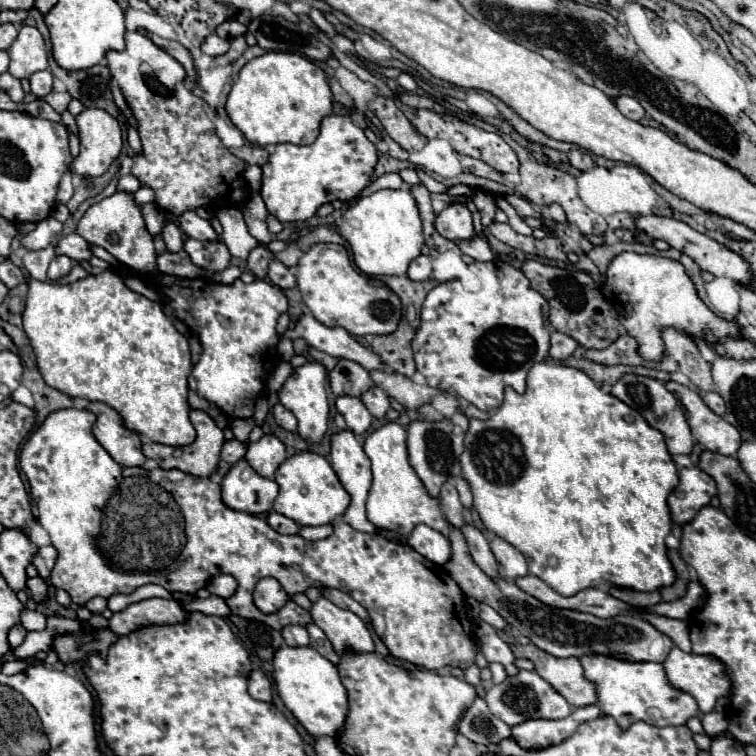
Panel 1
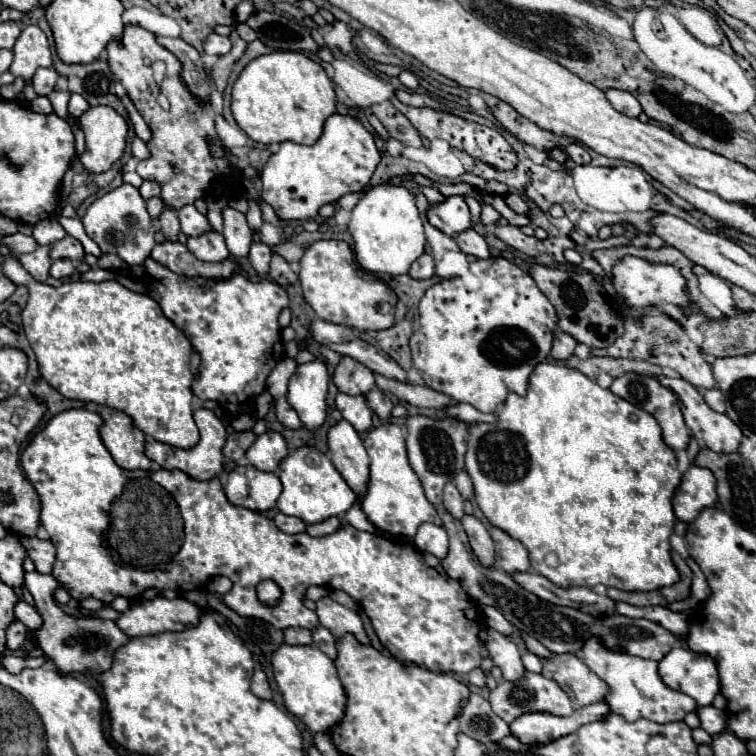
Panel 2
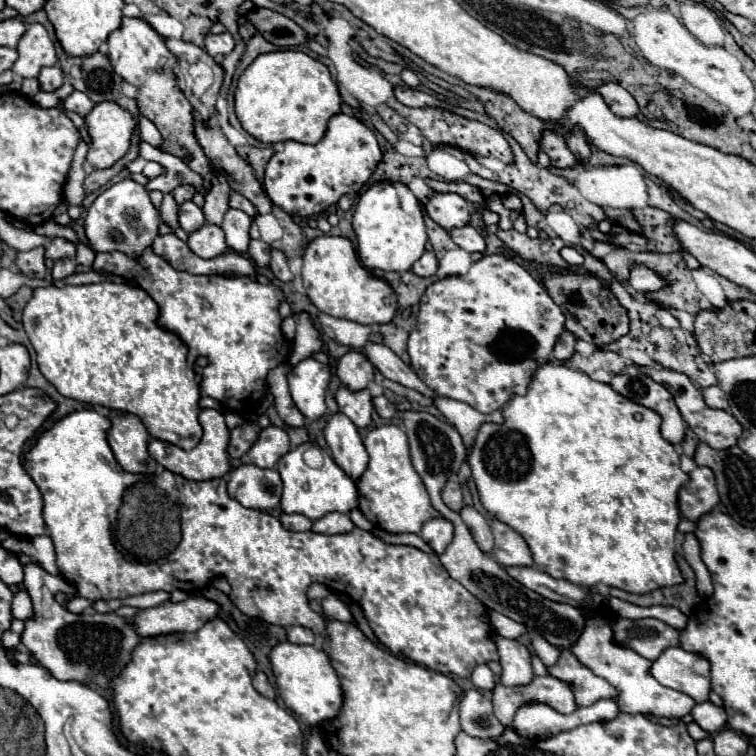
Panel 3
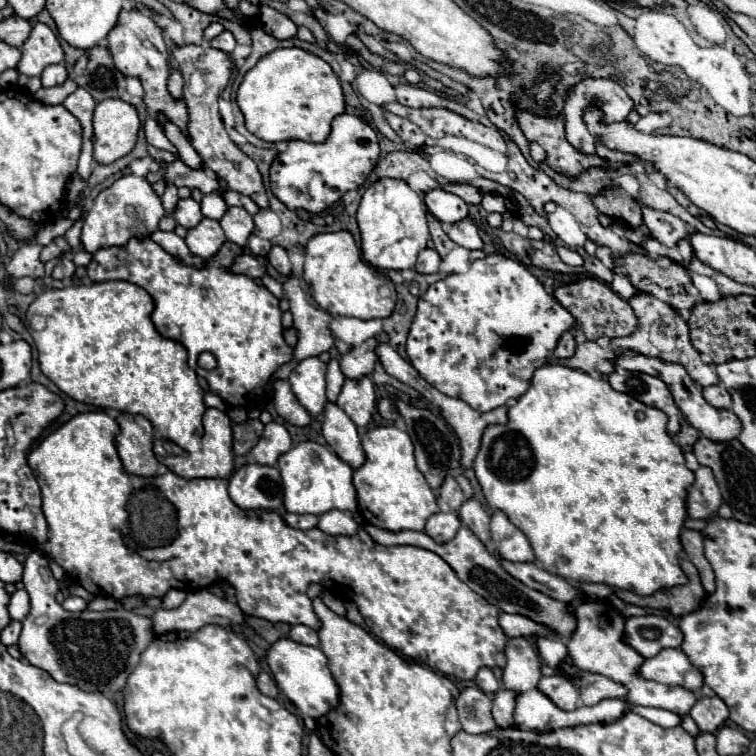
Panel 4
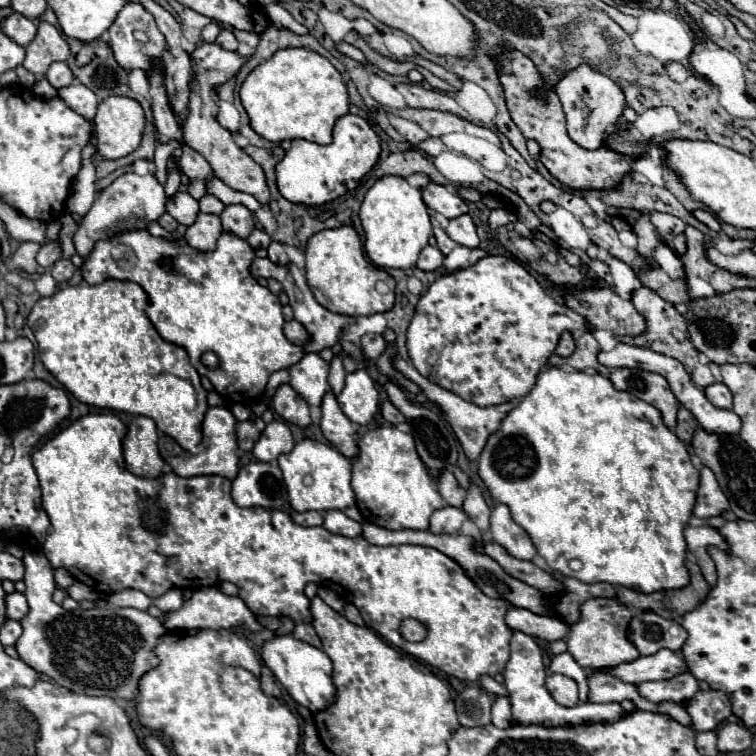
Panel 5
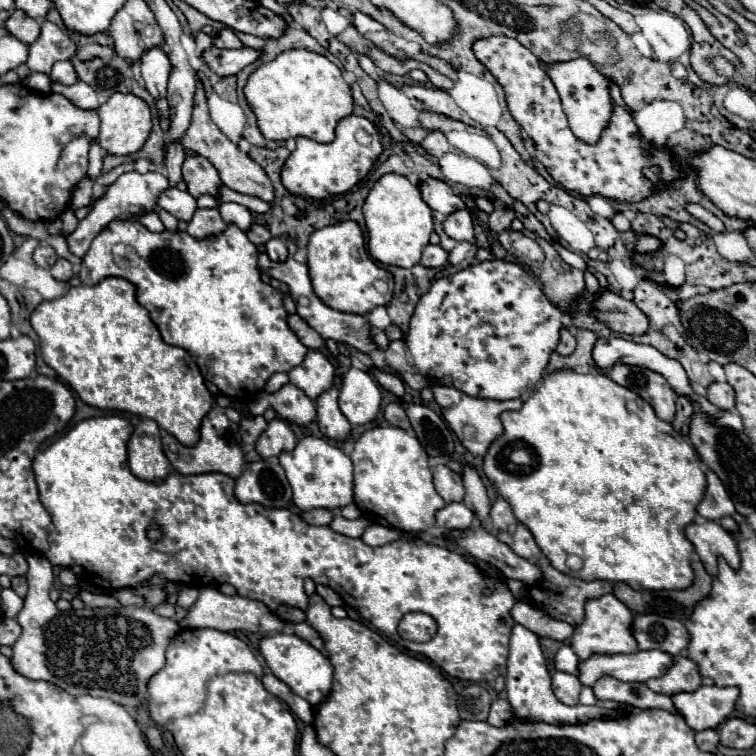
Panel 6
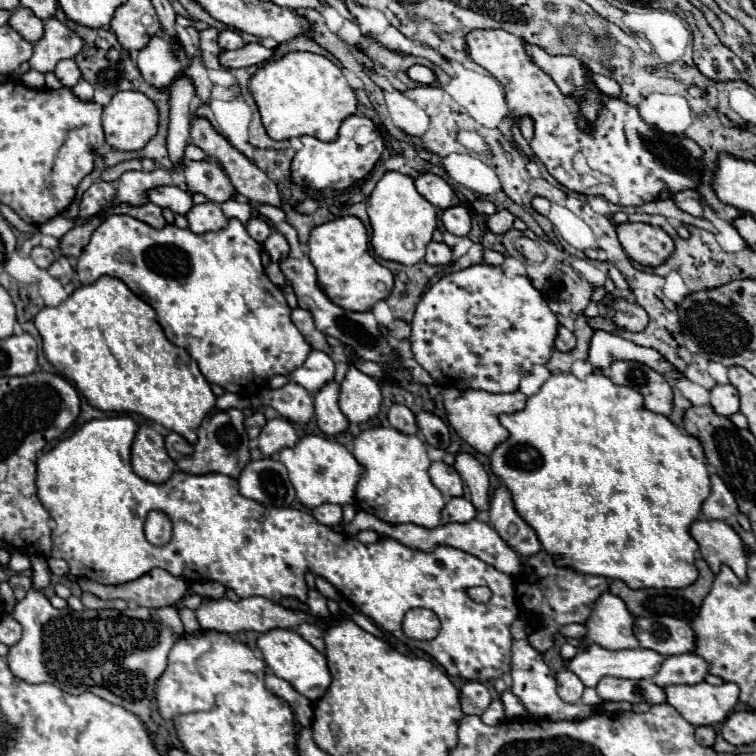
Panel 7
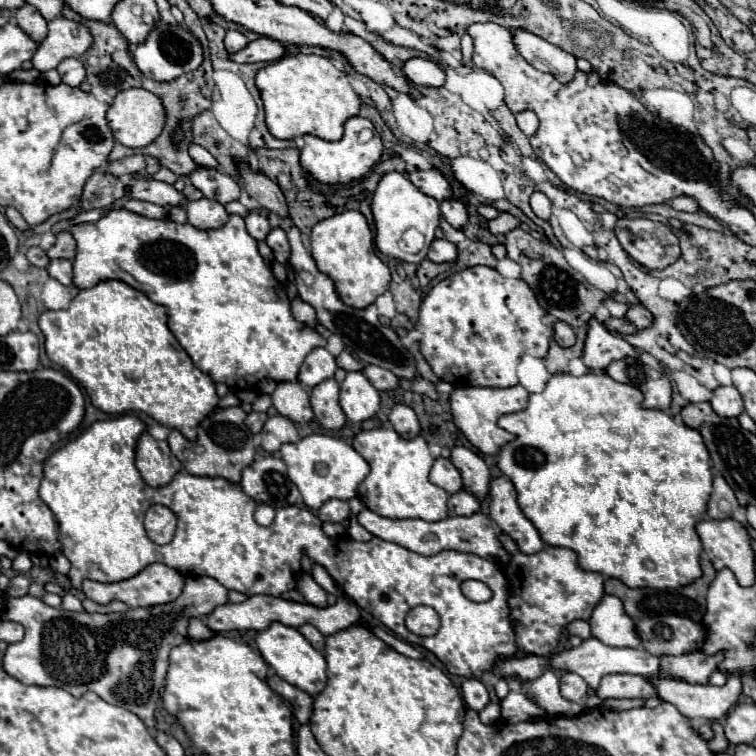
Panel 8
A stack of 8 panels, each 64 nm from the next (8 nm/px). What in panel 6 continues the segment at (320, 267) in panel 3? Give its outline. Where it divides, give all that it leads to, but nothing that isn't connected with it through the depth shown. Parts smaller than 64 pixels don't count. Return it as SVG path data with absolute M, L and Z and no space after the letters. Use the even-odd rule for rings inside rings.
M354 220L336 222L312 232L308 242L308 268L314 292L322 298L324 304L340 312L368 314L376 306L386 306L392 300L392 274L370 258L364 242L364 232ZM376 280L384 280L388 284L386 294L380 294L374 288Z

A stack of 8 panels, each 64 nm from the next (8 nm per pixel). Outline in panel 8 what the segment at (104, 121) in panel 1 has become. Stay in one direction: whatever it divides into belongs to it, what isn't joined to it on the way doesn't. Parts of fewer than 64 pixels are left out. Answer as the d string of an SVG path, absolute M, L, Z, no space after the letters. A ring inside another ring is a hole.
M130 88L126 92L118 92L106 118L110 120L110 128L116 142L130 148L142 148L154 142L162 134L164 124L166 124L166 108L162 108L162 100L158 100L156 94L144 88Z

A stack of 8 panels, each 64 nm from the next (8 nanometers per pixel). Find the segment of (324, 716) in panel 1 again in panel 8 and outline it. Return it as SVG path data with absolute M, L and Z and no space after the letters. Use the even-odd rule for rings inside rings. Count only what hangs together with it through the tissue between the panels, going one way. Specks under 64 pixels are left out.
M274 622L266 630L258 632L256 646L258 646L262 658L276 670L276 674L280 678L306 690L310 696L316 696L326 686L326 660L318 650L314 650L310 646L310 642L300 634L300 630Z

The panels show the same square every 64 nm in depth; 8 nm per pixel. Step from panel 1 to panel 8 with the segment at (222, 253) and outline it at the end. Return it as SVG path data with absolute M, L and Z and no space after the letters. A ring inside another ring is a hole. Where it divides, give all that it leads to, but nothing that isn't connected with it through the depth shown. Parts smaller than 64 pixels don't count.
M200 198L186 204L188 222L196 228L220 228L228 220L228 212L222 204L210 198Z

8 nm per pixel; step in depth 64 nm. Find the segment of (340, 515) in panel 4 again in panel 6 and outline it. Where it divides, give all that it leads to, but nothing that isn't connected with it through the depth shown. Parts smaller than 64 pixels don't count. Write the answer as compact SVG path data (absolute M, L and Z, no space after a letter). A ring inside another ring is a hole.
M336 514L330 526L332 526L334 530L338 530L340 534L344 534L344 536L350 536L350 538L360 538L360 536L362 536L362 532L364 532L364 528L368 526L368 520L366 520L366 518L346 520L346 518L342 518L340 514Z

